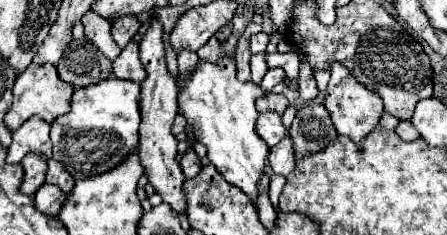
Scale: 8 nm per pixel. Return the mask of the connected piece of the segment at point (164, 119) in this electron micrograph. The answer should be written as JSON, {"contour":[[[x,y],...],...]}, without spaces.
{"contour":[[[158,19],[152,21],[152,25],[148,27],[148,31],[144,33],[144,37],[140,41],[140,61],[148,73],[148,77],[140,83],[140,87],[142,87],[142,93],[140,93],[142,123],[140,123],[140,151],[138,151],[140,163],[144,167],[144,175],[148,177],[148,183],[156,189],[156,193],[162,197],[162,201],[168,203],[172,207],[172,211],[184,213],[186,211],[186,193],[184,193],[186,177],[182,175],[180,163],[176,161],[178,141],[170,133],[170,127],[172,127],[176,111],[178,111],[178,103],[176,103],[178,87],[166,69],[162,25]]]}

